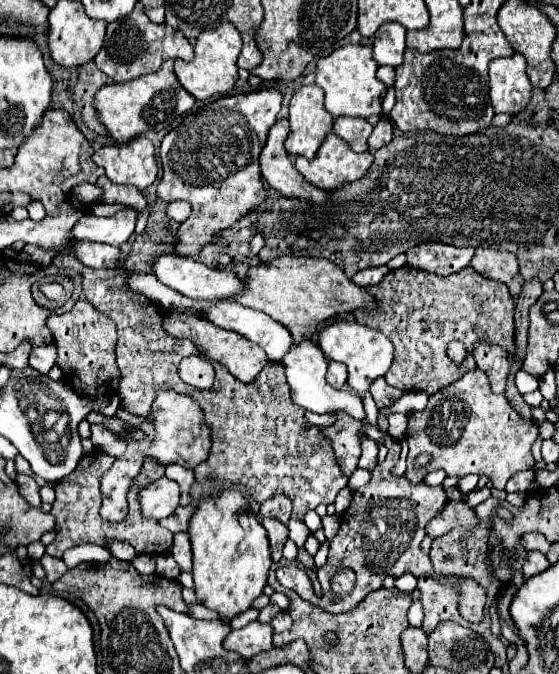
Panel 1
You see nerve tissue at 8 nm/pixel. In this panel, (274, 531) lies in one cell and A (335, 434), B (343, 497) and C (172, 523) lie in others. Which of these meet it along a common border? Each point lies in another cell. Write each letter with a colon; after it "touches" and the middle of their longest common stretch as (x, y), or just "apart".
A: apart
B: apart
C: apart

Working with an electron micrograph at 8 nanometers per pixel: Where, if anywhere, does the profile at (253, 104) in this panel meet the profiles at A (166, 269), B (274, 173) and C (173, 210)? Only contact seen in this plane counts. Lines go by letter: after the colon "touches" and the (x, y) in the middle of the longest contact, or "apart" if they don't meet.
A: touches (184, 255)
B: touches (261, 152)
C: touches (190, 208)

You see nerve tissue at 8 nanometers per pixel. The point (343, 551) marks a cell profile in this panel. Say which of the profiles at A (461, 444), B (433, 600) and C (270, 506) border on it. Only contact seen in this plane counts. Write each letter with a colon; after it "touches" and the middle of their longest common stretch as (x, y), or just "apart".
A: touches (411, 480)
B: touches (426, 574)
C: apart

